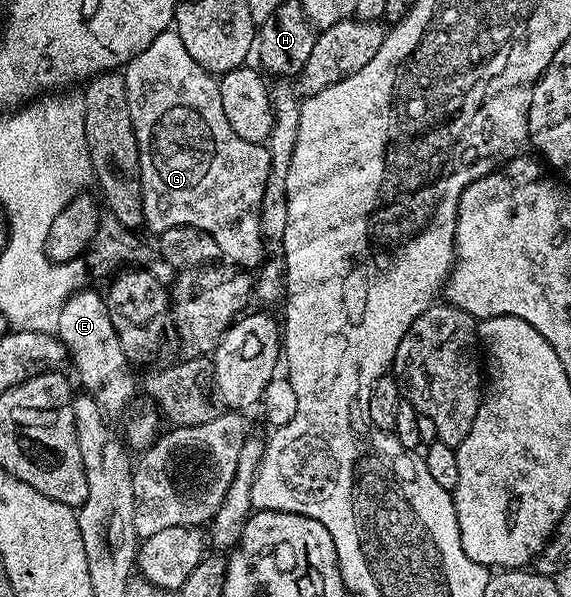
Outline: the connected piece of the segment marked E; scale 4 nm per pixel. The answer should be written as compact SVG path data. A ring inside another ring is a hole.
M84 286L74 292L61 308L57 335L59 341L67 347L69 364L75 367L75 372L83 383L82 391L93 397L104 412L122 413L136 395L137 380L135 382L131 377L132 365L125 350L121 350L121 338L117 338L117 330L113 330L113 318L109 318L109 306L104 293L94 292L91 286Z

